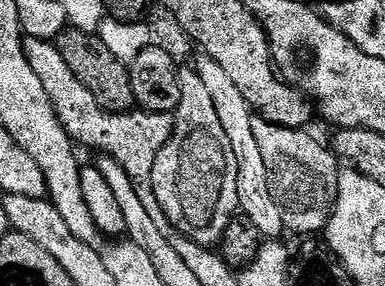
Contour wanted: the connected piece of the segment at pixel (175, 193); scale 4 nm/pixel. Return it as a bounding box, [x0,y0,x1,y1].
[150,68,239,247]

